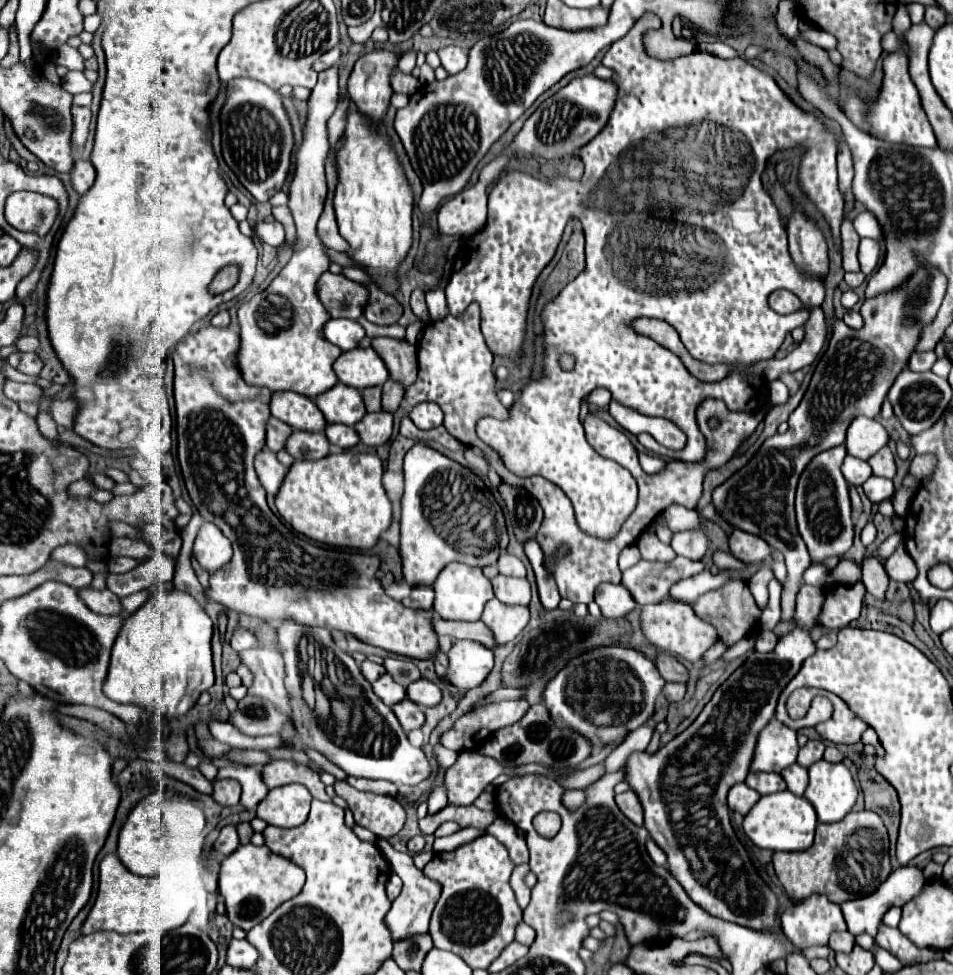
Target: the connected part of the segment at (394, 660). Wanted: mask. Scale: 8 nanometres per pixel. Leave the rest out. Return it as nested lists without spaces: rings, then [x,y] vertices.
[[[388,657],[384,661],[386,671],[400,683],[400,685],[410,685],[412,681],[420,679],[420,671],[418,667],[410,661],[410,659],[398,659],[398,657]]]

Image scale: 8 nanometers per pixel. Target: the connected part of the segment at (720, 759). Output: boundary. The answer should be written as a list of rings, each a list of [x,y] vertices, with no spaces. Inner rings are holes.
[[[804,585],[796,595],[796,611],[794,623],[796,627],[778,639],[778,645],[772,653],[752,651],[748,659],[718,687],[712,701],[704,707],[698,719],[692,723],[692,737],[688,745],[682,747],[662,747],[656,753],[630,753],[624,763],[626,783],[640,797],[644,809],[644,827],[650,837],[668,857],[668,869],[684,887],[688,897],[708,911],[714,917],[724,921],[732,921],[744,925],[754,931],[772,931],[782,933],[780,917],[778,917],[778,897],[760,877],[756,867],[752,867],[752,859],[740,839],[736,837],[730,823],[730,809],[726,805],[726,795],[732,785],[746,779],[752,763],[752,753],[756,745],[758,733],[768,725],[774,717],[778,697],[782,689],[790,683],[790,679],[800,671],[806,657],[816,651],[816,645],[810,637],[810,629],[818,623],[820,609],[824,605],[824,591],[820,587]]]

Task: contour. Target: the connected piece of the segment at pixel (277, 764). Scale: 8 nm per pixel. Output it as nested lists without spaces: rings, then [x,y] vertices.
[[[274,759],[274,761],[270,761],[262,767],[262,777],[264,777],[264,783],[270,789],[282,787],[282,785],[288,785],[288,783],[302,783],[302,785],[308,787],[312,797],[316,797],[320,801],[330,799],[324,791],[324,783],[320,781],[318,773],[314,773],[312,769],[308,769],[306,765],[296,763],[296,761]]]

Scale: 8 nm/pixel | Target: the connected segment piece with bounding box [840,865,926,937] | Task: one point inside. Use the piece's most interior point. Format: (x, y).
(864, 915)

